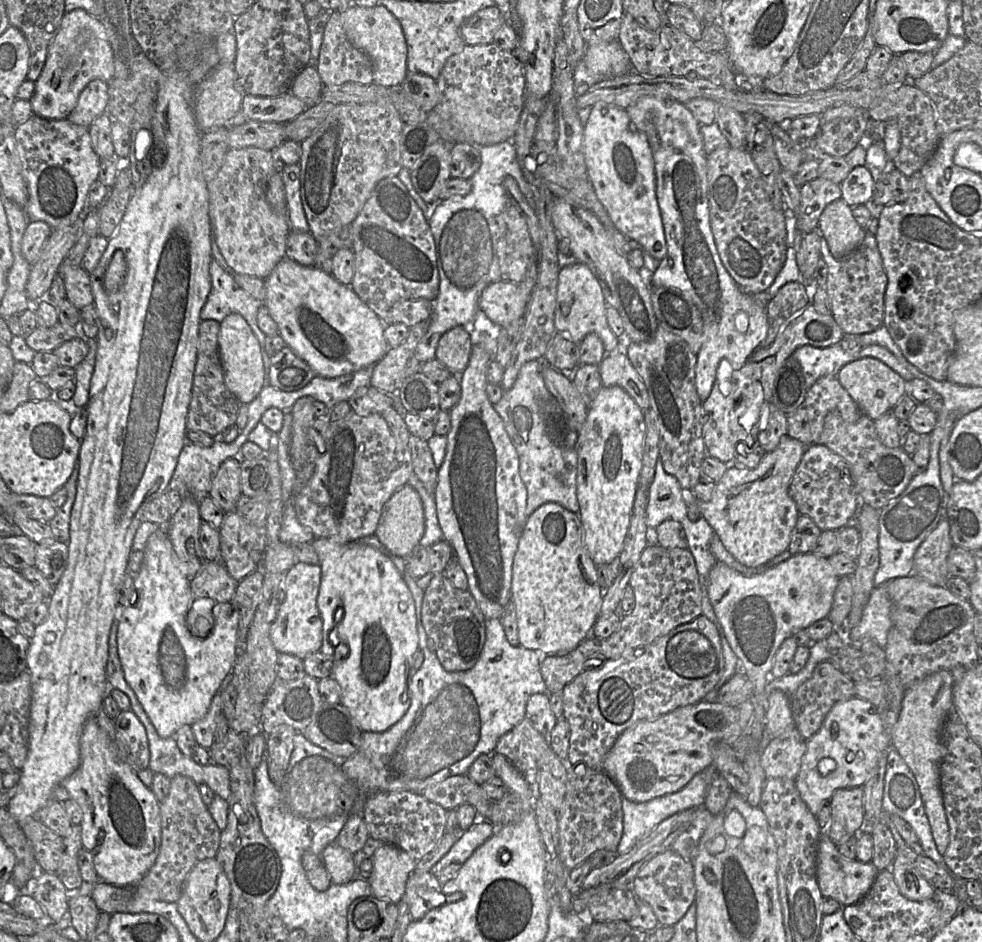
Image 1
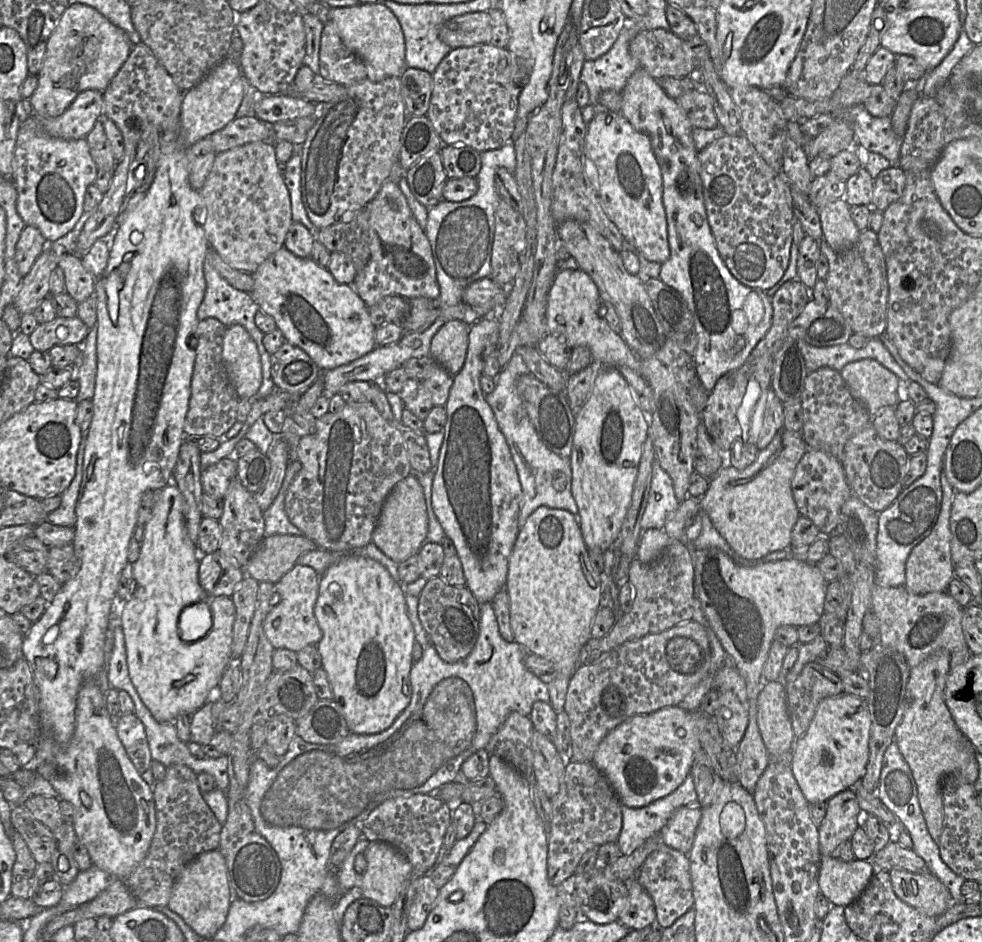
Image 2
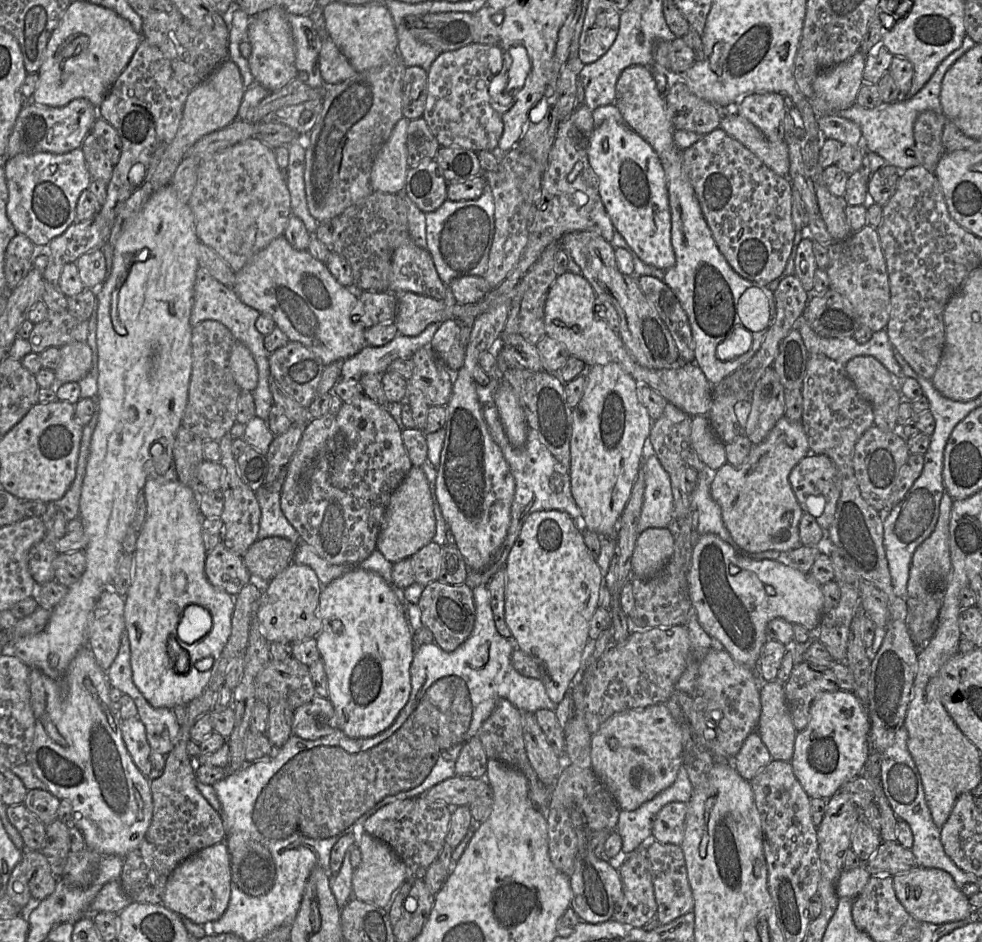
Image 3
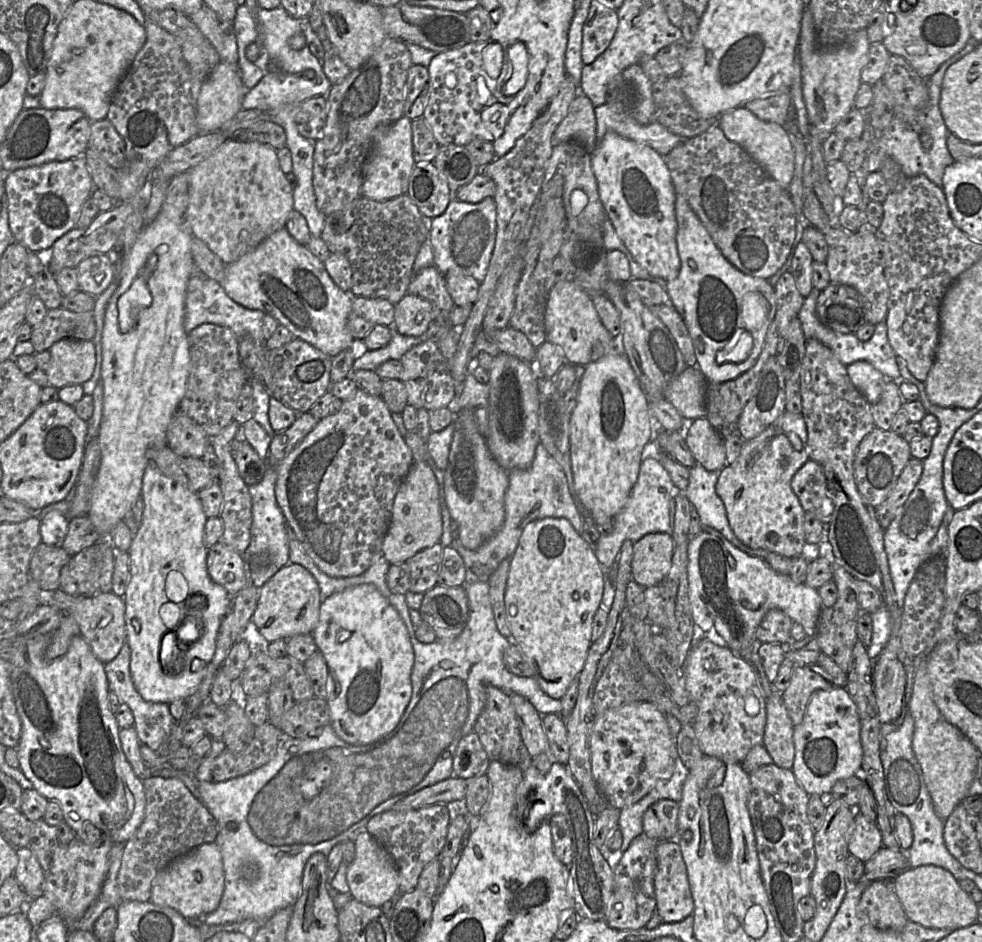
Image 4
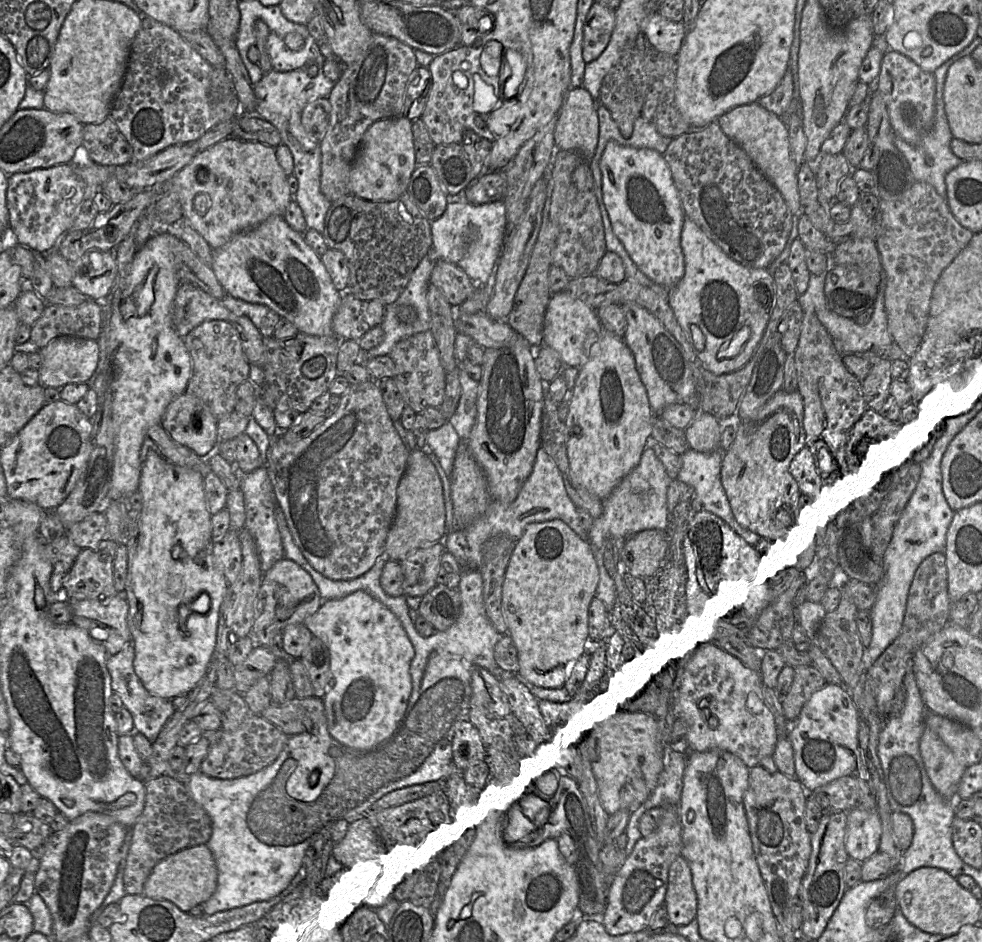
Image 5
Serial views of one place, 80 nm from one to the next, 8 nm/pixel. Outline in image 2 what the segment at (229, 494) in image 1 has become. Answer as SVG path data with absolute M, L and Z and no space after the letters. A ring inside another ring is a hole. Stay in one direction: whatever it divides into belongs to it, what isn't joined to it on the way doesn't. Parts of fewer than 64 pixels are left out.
M223 458L201 470L200 483L204 494L223 499L233 479L237 478L236 458Z

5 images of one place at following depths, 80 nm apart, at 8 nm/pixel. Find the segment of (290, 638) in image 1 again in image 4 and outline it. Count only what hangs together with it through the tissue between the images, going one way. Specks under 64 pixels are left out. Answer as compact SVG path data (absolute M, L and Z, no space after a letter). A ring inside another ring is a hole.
M289 562L259 589L252 621L268 643L277 639L287 640L298 634L312 634L319 622L322 600L313 575L300 564Z

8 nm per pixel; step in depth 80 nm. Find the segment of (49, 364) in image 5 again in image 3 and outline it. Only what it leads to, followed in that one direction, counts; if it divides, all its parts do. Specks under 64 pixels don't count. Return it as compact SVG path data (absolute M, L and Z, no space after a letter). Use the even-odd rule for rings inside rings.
M73 342L60 347L61 360L54 370L57 384L79 382L91 370L92 351L86 342Z

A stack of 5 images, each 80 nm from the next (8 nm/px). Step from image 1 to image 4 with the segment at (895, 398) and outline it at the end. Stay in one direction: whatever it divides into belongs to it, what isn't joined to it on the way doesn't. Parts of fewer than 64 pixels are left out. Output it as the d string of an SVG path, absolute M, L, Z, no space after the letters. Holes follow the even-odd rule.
M864 360L855 361L846 368L855 387L869 403L875 404L881 396L887 378L871 363Z

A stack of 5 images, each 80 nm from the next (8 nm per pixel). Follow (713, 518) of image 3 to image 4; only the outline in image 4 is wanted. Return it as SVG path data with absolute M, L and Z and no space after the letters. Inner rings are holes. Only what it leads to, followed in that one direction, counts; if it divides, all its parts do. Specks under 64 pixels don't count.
M701 464L690 467L689 483L683 493L699 514L700 523L713 526L724 537L742 552L759 558L764 558L768 551L753 549L744 545L730 527L725 506L717 495L715 487L720 470L708 471Z

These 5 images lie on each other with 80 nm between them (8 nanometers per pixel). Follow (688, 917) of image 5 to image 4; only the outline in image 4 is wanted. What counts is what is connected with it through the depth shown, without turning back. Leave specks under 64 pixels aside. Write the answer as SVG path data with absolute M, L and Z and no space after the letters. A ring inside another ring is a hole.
M675 840L658 842L654 882L657 912L662 923L680 922L694 911L687 867Z

